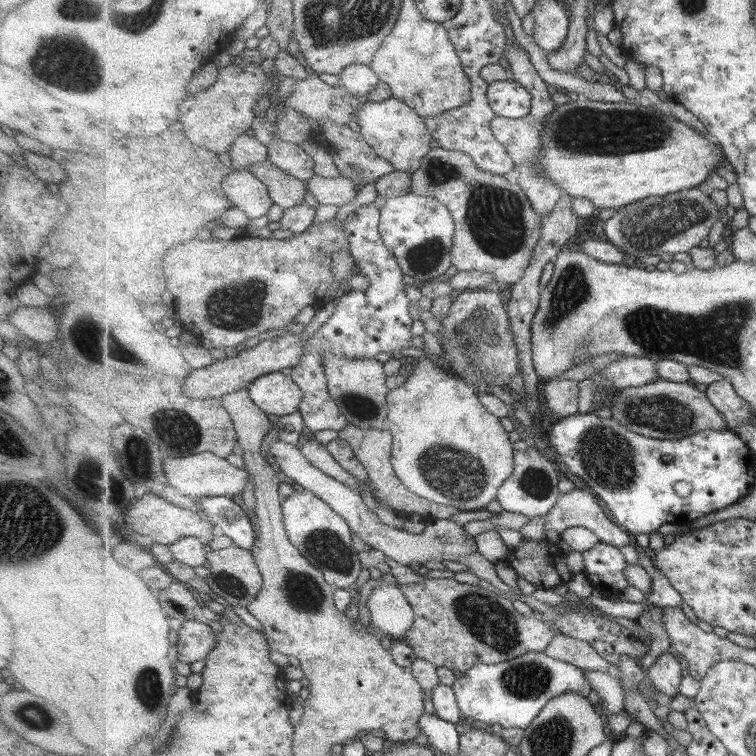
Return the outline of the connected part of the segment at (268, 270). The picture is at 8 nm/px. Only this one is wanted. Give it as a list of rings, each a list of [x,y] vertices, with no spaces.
[[[335,219],[313,225],[309,230],[289,239],[251,236],[247,239],[230,240],[210,238],[209,242],[193,240],[189,244],[173,247],[169,256],[165,256],[166,285],[174,296],[173,305],[182,330],[217,348],[232,346],[241,349],[246,344],[255,342],[259,334],[283,328],[288,322],[295,320],[303,308],[307,306],[317,308],[326,304],[324,297],[333,292],[333,287],[339,290],[337,296],[345,292],[344,281],[335,280],[332,274],[333,260],[325,253],[340,250],[350,252],[351,242],[345,234],[345,221],[340,222]]]

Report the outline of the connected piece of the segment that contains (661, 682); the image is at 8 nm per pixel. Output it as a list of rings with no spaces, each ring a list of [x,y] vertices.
[[[671,653],[663,654],[657,658],[655,664],[648,672],[648,678],[655,688],[664,694],[674,697],[680,693],[681,683],[683,677],[683,667],[685,663],[683,660],[673,658]]]

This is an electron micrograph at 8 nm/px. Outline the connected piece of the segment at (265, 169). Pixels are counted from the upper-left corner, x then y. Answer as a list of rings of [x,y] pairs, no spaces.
[[[270,159],[253,163],[249,170],[267,186],[273,202],[283,207],[283,210],[306,202],[307,182],[277,168]]]

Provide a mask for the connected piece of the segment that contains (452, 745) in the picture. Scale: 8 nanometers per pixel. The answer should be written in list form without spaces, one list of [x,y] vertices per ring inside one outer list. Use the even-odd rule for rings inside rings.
[[[423,712],[420,720],[421,732],[426,734],[428,744],[441,753],[455,755],[459,752],[461,734],[453,722],[441,716]]]

